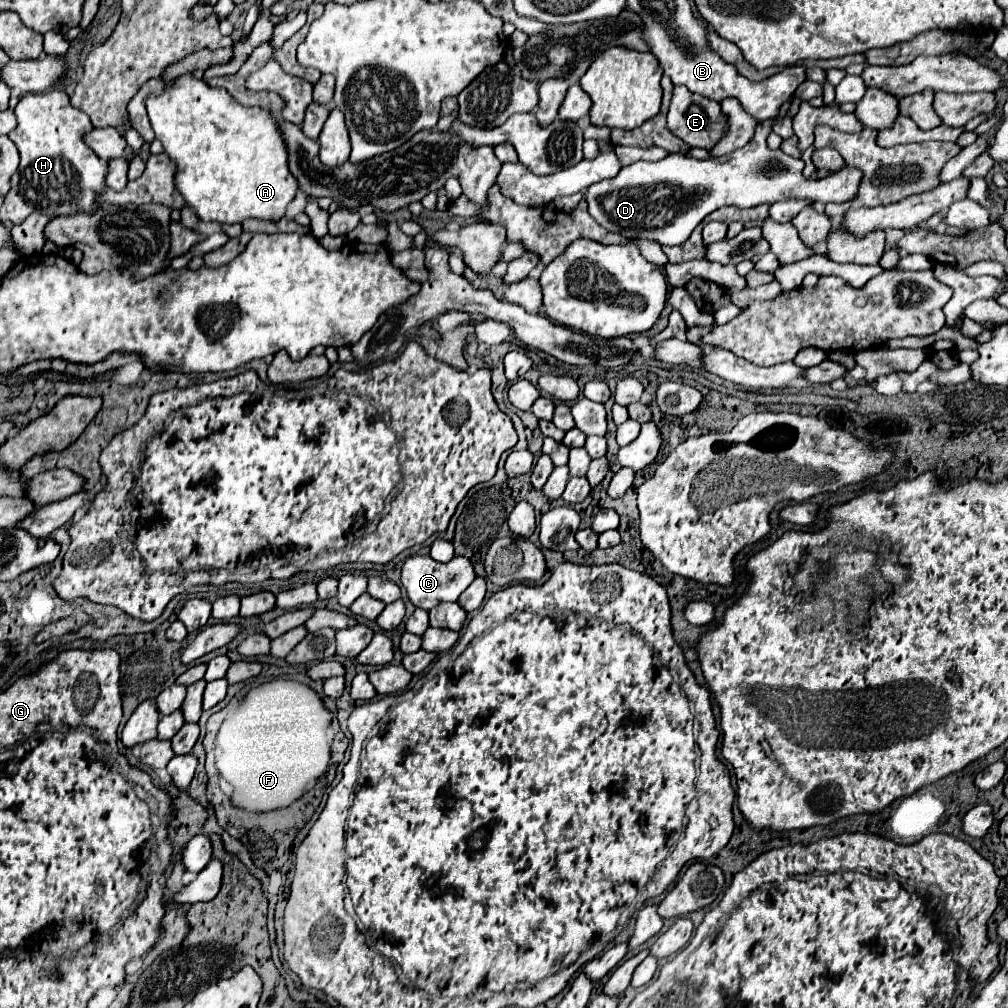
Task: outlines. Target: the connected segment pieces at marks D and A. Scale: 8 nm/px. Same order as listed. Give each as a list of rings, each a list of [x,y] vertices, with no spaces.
[[[775,120],[757,124],[755,136],[739,150],[721,156],[695,160],[687,154],[669,154],[657,162],[637,162],[621,168],[611,180],[591,184],[585,192],[589,214],[609,232],[621,234],[629,240],[653,240],[661,246],[675,246],[689,238],[693,228],[713,210],[723,206],[753,208],[759,204],[773,204],[791,196],[809,198],[819,204],[849,202],[857,196],[861,172],[843,168],[823,180],[809,180],[803,176],[803,160],[791,158],[781,150],[769,150],[765,140]]]
[[[191,74],[175,78],[157,96],[145,98],[145,108],[163,144],[165,154],[177,162],[175,186],[203,222],[241,224],[245,218],[281,220],[287,204],[297,192],[297,180],[287,166],[287,148],[275,116],[263,108],[245,108],[233,100],[225,88],[211,88]]]

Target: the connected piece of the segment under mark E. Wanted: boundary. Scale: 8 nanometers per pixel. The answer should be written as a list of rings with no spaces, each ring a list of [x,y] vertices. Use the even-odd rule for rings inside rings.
[[[675,86],[673,98],[671,98],[671,108],[667,112],[667,126],[685,144],[709,150],[723,138],[725,128],[727,128],[727,118],[715,100],[709,100],[701,94],[693,94],[685,86]]]

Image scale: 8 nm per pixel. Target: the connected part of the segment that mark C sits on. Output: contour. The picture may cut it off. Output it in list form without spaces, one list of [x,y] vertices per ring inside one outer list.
[[[411,556],[405,560],[401,570],[401,584],[407,590],[409,600],[413,602],[415,608],[423,608],[423,610],[431,610],[441,602],[457,602],[457,598],[473,582],[473,578],[475,578],[473,564],[463,556],[455,556],[447,564],[439,564],[429,556]]]

